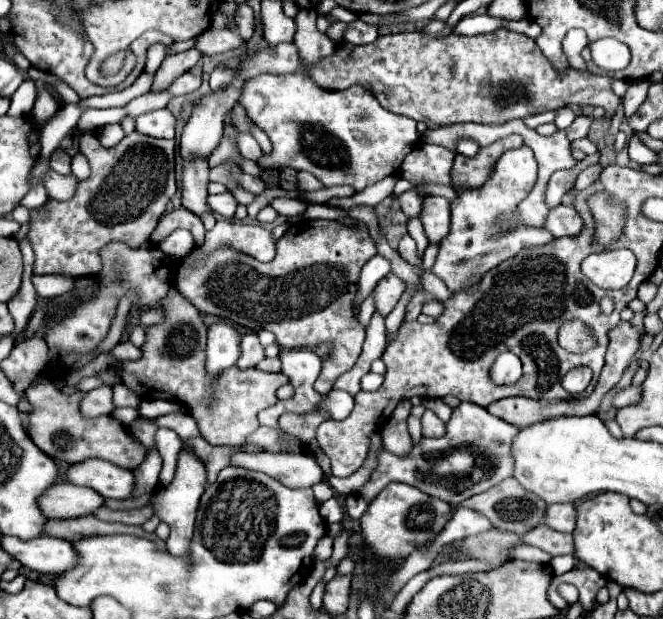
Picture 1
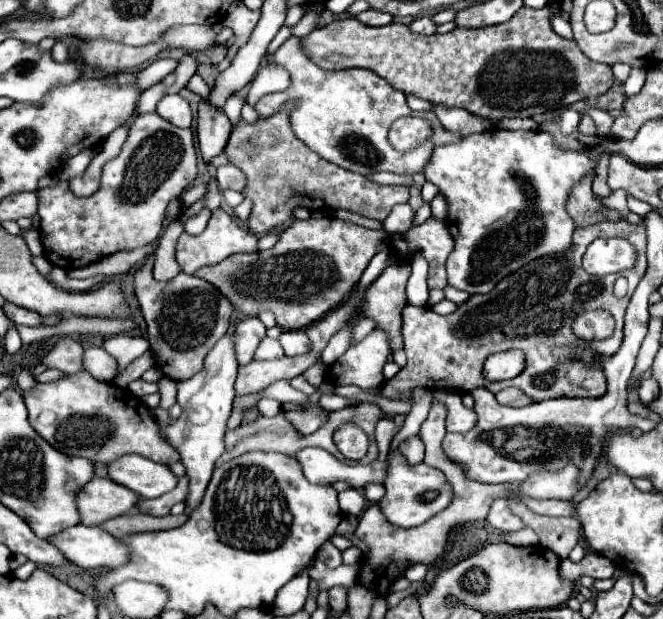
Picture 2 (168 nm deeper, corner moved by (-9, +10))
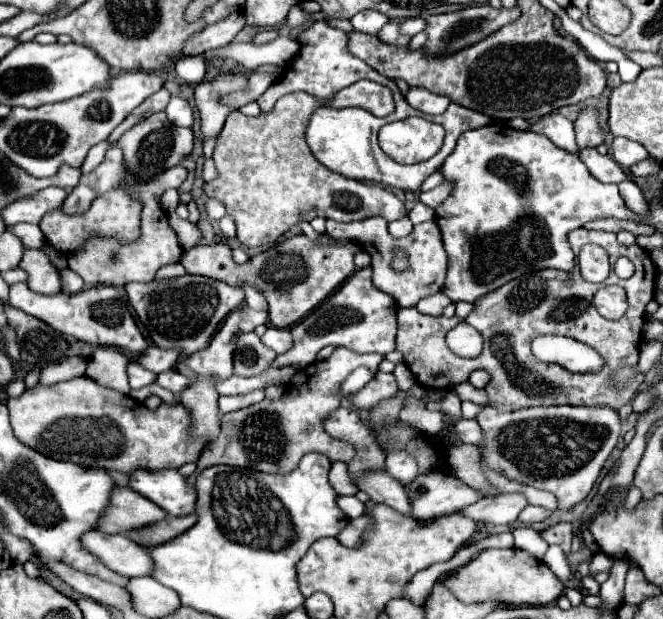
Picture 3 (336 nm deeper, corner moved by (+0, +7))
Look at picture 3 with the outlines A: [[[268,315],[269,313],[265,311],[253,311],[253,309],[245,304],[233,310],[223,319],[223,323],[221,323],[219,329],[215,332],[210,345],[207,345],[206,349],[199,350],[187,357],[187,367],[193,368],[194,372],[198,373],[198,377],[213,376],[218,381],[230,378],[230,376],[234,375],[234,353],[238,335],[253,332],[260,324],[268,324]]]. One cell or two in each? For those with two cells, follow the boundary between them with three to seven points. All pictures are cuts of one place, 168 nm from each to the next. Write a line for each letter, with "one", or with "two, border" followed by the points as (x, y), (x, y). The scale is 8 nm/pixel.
A: one

